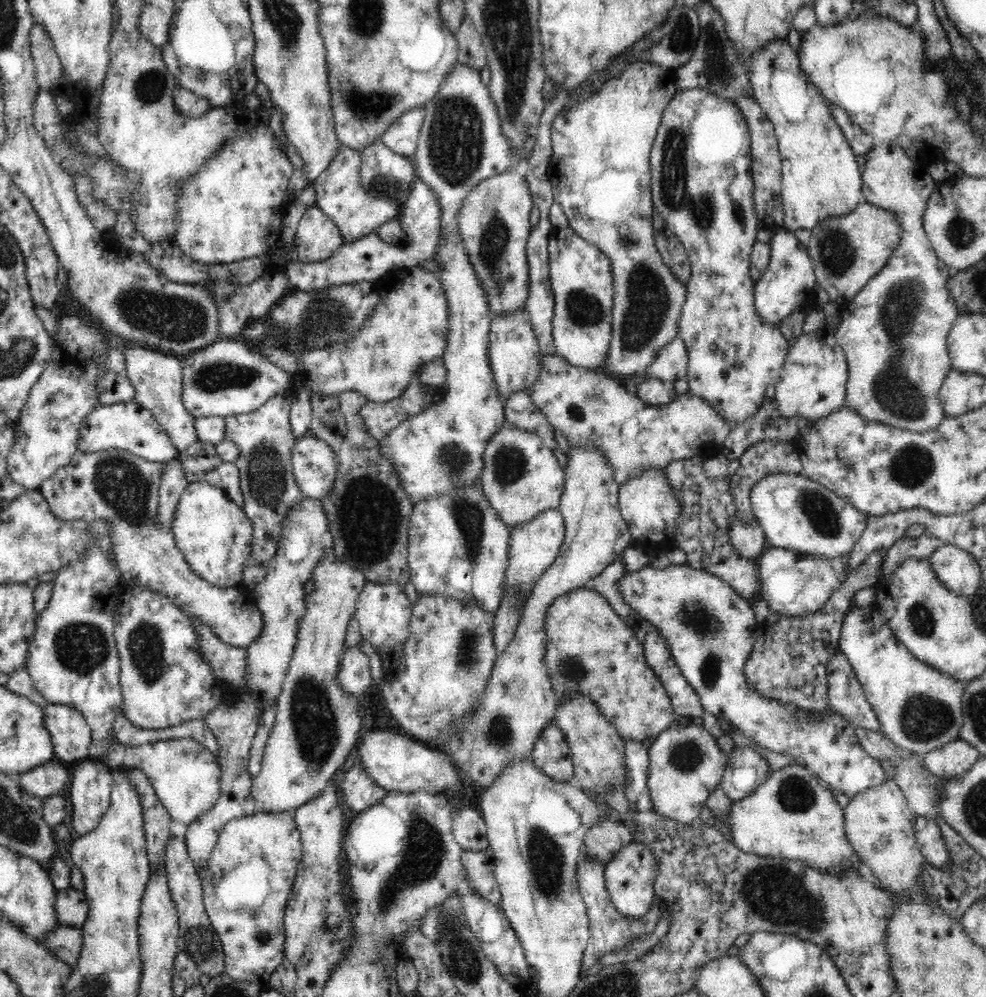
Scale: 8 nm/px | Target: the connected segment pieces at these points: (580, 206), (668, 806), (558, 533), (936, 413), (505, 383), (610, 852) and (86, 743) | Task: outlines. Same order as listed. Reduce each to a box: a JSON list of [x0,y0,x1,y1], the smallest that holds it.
[[549,60,687,382],[648,723,730,825],[503,509,565,600],[834,143,960,433],[488,310,543,401],[582,820,634,866],[43,703,92,763]]

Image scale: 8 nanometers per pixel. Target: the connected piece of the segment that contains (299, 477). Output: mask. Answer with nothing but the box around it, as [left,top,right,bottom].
[292,435,337,501]

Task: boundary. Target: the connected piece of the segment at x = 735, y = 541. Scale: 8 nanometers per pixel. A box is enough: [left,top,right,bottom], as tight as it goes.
[730,515,766,560]

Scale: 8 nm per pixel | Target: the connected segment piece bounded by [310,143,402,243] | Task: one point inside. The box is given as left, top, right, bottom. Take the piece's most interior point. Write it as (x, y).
(340, 194)

